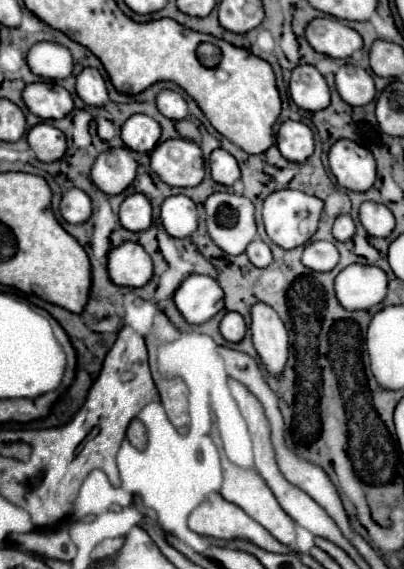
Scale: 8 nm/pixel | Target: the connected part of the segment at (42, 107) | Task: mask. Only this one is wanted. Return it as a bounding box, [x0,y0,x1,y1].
[23,82,75,120]

